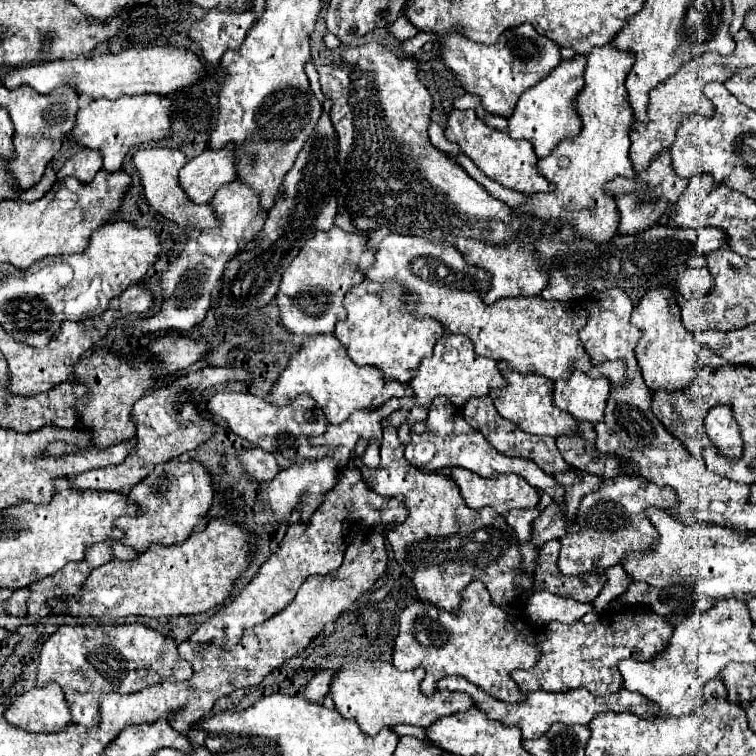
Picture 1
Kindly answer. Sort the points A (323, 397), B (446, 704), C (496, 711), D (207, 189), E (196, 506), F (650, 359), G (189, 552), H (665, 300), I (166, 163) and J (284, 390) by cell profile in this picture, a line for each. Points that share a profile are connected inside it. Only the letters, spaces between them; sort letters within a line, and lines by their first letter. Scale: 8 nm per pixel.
A J
B
C
D
E
F H
G
I

